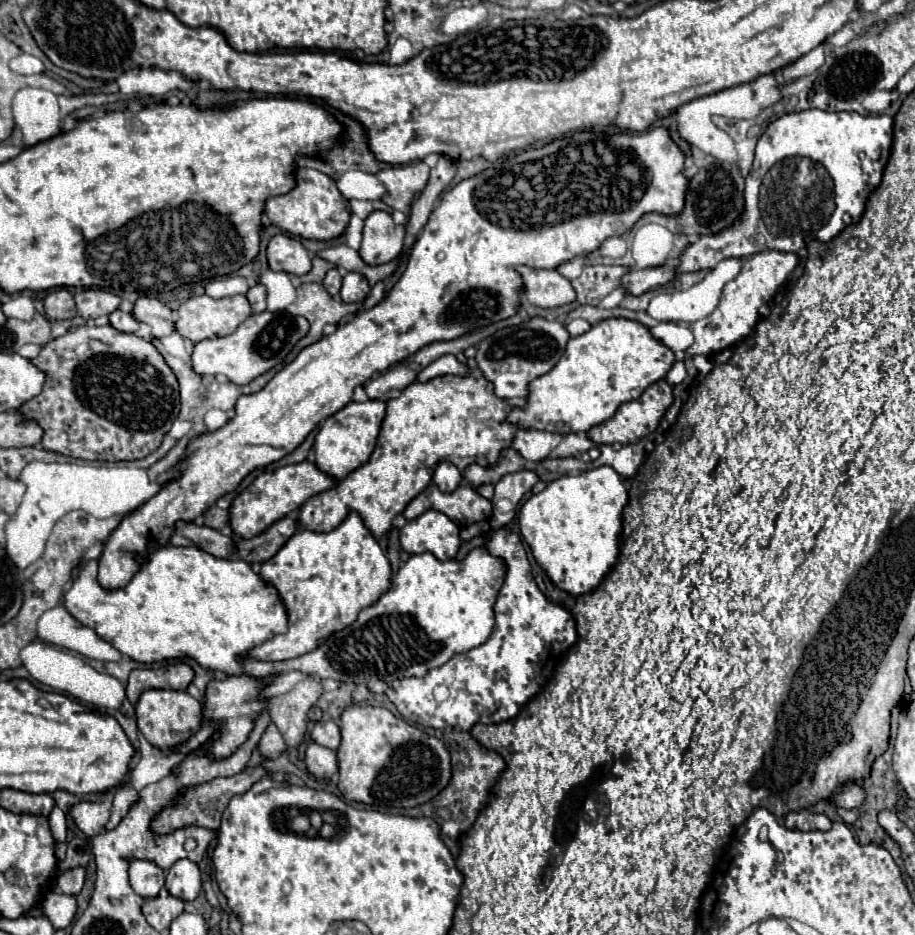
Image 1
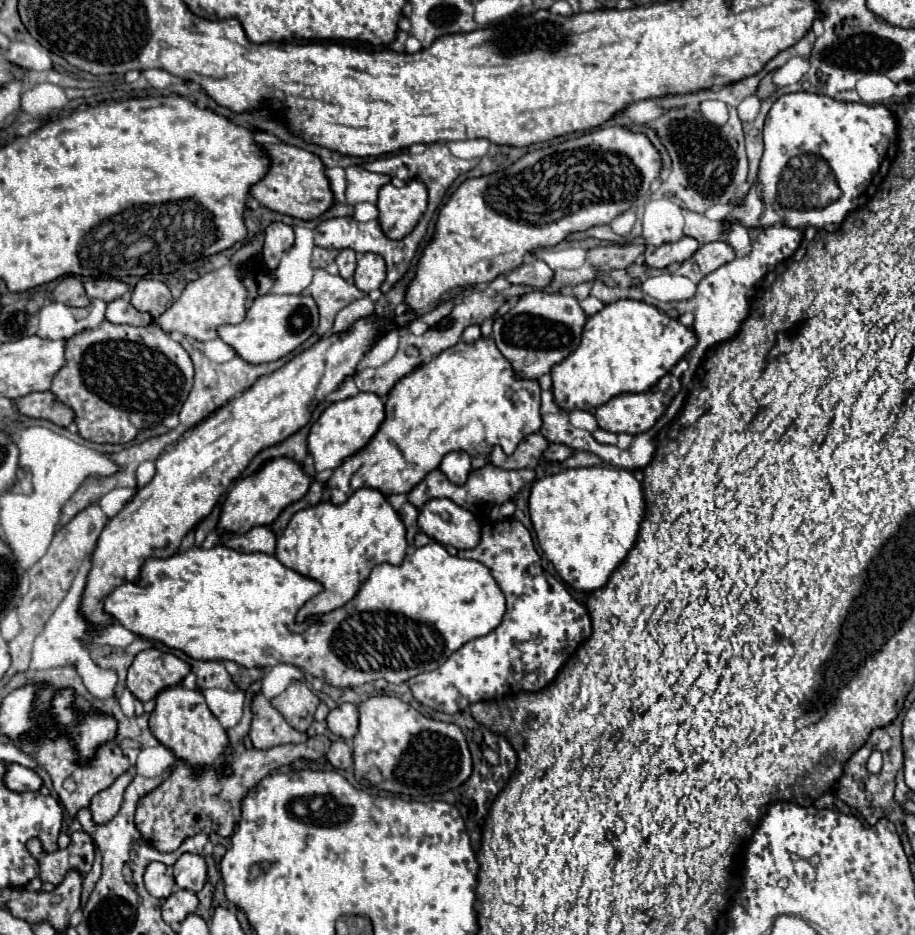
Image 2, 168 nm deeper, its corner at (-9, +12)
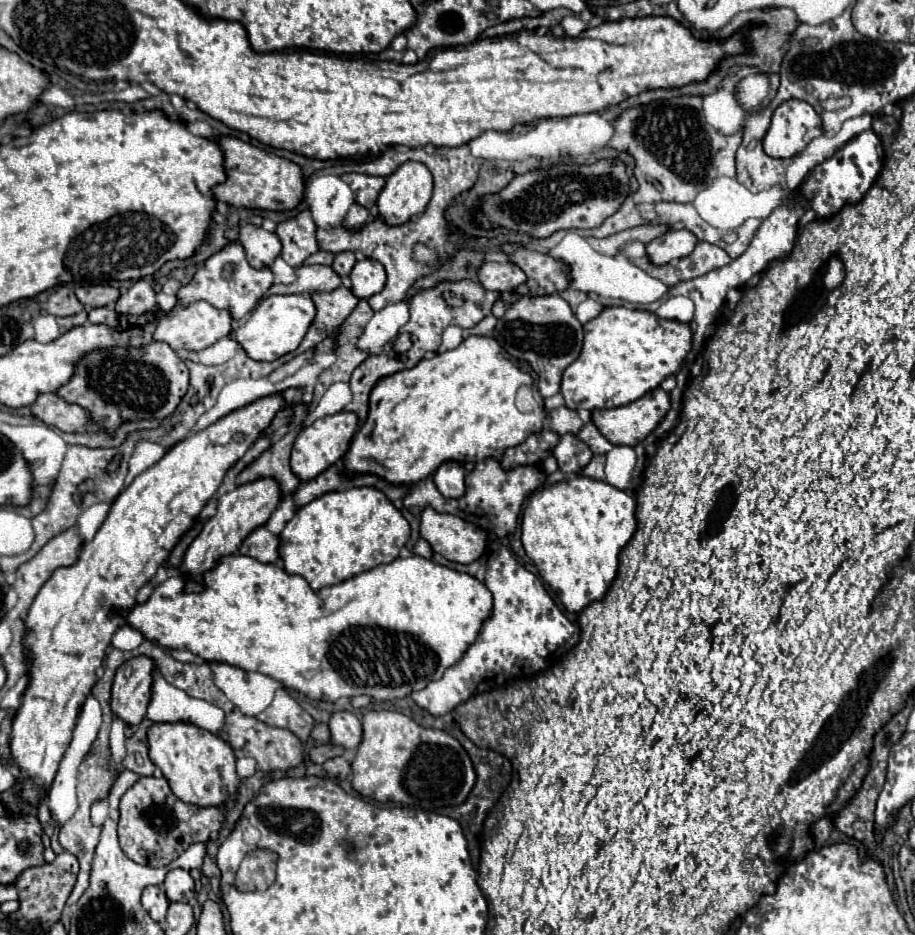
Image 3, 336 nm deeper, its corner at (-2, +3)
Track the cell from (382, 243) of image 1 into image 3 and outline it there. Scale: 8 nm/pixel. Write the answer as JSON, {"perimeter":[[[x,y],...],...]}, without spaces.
{"perimeter":[[[412,161],[400,165],[378,195],[378,213],[386,225],[404,225],[414,215],[424,213],[432,197],[432,175],[426,165]]]}

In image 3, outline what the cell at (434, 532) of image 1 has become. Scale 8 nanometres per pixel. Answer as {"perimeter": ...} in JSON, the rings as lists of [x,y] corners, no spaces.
{"perimeter":[[[434,509],[422,511],[420,537],[424,537],[436,553],[462,565],[476,561],[486,545],[486,533],[480,527]]]}

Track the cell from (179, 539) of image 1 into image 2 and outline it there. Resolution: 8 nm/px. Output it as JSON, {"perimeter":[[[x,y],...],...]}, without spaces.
{"perimeter":[[[255,526],[247,534],[223,534],[221,542],[237,552],[275,552],[275,534],[269,526]]]}

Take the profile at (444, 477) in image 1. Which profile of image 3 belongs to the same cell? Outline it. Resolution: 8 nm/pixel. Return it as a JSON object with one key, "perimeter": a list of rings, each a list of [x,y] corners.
{"perimeter":[[[446,461],[434,473],[434,483],[444,497],[458,499],[464,493],[464,467],[458,461]]]}

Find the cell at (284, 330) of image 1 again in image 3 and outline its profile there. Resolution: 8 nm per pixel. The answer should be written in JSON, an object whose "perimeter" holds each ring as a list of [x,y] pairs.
{"perimeter":[[[270,295],[256,305],[256,309],[246,319],[246,323],[240,325],[236,331],[232,331],[230,337],[236,343],[240,343],[240,347],[246,351],[246,355],[250,359],[266,361],[266,363],[276,361],[278,357],[298,349],[314,315],[316,315],[316,309],[308,295],[306,297],[302,297],[302,295]]]}

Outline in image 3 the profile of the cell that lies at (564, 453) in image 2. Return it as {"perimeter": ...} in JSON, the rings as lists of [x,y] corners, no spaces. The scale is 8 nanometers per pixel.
{"perimeter":[[[576,435],[560,437],[552,455],[558,461],[558,469],[566,475],[576,475],[592,459],[592,451]]]}

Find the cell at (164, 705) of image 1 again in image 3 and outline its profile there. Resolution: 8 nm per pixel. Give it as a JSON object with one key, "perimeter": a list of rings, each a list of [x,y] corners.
{"perimeter":[[[152,723],[148,729],[148,751],[152,763],[164,773],[174,795],[198,807],[212,807],[228,803],[240,785],[236,773],[236,757],[230,745],[196,725],[190,723]]]}

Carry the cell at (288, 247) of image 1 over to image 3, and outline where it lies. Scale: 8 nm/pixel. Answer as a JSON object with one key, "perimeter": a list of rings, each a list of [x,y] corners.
{"perimeter":[[[244,225],[240,229],[240,243],[244,245],[246,257],[254,269],[270,267],[282,251],[282,245],[274,233],[254,225]]]}

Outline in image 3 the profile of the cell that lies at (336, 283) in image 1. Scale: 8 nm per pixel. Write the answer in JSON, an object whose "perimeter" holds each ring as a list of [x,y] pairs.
{"perimeter":[[[344,251],[344,253],[338,253],[338,255],[336,255],[336,259],[334,259],[334,263],[332,263],[332,269],[334,269],[340,277],[346,279],[346,277],[350,275],[354,263],[356,263],[354,253],[352,253],[352,251]]]}

